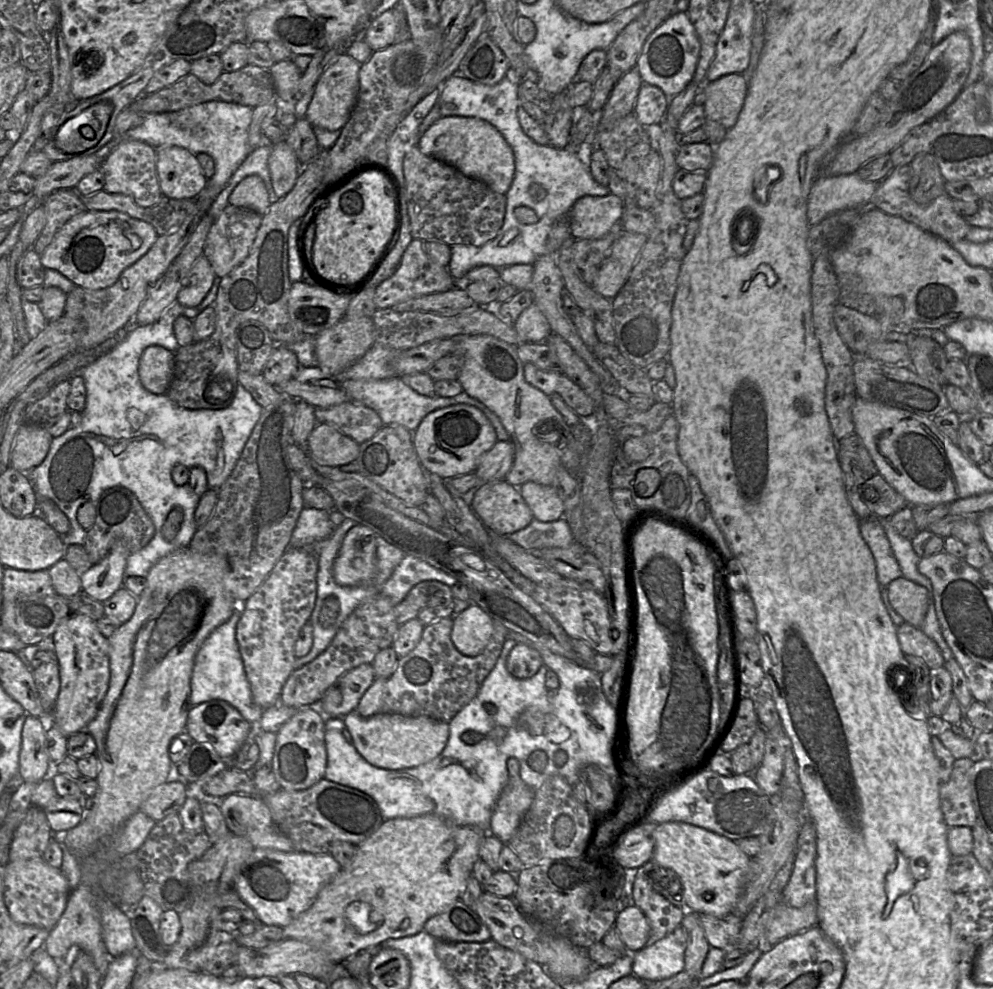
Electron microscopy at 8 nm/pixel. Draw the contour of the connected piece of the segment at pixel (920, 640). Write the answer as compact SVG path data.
M904 622L897 627L897 637L905 655L920 657L930 669L944 667L945 660L938 645L920 628Z

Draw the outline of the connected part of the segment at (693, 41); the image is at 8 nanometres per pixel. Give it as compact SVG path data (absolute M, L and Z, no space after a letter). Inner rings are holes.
M675 10L647 38L635 68L639 71L643 83L659 87L672 98L691 82L699 52L700 42L687 13Z

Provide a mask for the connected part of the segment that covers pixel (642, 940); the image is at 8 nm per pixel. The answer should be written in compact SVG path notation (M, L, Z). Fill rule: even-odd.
M630 905L617 914L615 929L627 952L633 954L647 946L650 925L637 906Z

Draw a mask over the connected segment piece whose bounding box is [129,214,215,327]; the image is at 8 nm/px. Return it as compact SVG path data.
M207 214L203 217L180 254L150 289L129 326L155 323L168 307L177 302L184 279L195 261L203 255L204 244L214 220Z

